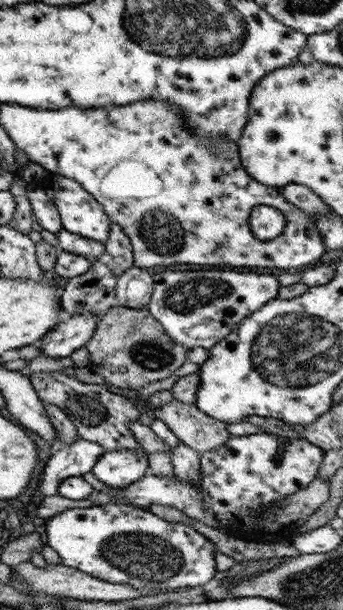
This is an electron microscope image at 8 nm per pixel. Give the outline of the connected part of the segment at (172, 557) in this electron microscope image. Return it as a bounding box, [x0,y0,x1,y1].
[44,504,216,593]

